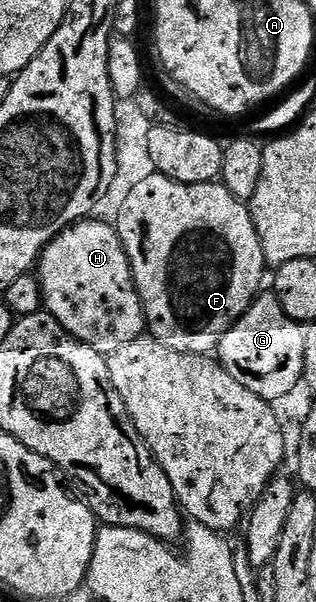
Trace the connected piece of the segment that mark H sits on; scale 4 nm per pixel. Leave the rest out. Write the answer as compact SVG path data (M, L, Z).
M88 217L62 231L53 242L47 244L39 256L37 278L43 291L43 307L65 330L85 345L97 349L104 357L117 353L121 345L144 338L145 320L141 297L135 288L135 278L129 265L129 257L123 248L118 230L96 217Z

